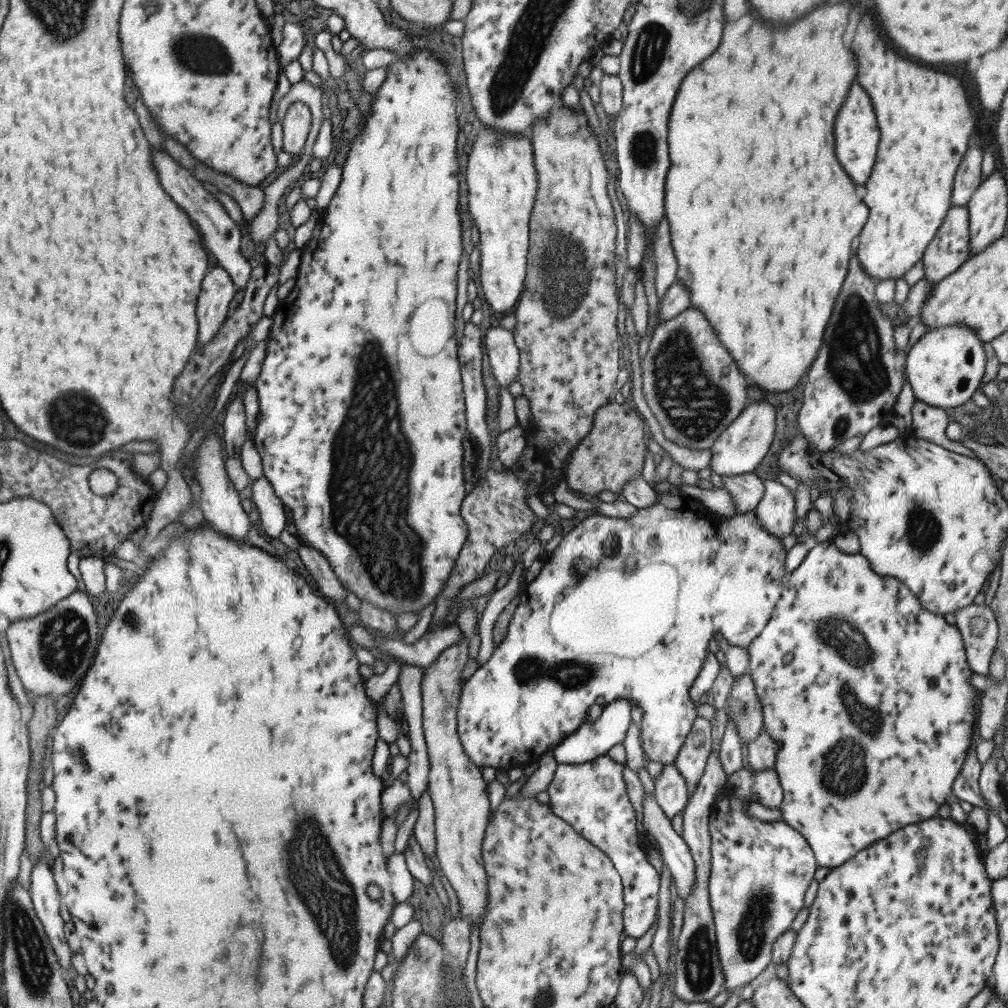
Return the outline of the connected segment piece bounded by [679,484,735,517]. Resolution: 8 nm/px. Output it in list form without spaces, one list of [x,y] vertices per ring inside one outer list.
[[[682,484],[679,489],[684,496],[689,496],[716,515],[730,517],[735,514],[731,497],[724,488],[713,486],[711,489],[701,489],[698,486]]]

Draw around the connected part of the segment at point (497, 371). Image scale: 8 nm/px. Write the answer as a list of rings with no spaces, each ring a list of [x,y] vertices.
[[[494,324],[486,330],[483,344],[485,344],[487,362],[498,382],[498,387],[507,389],[513,379],[517,380],[516,374],[519,368],[519,355],[512,331]]]

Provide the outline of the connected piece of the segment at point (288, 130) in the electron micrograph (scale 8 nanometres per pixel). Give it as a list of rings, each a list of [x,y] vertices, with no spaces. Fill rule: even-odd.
[[[301,101],[292,102],[282,121],[283,151],[294,156],[301,150],[311,124],[309,107]]]

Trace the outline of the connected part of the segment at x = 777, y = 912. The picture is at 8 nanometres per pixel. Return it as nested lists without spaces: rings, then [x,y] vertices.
[[[725,794],[725,796],[716,797],[716,801],[712,805],[710,815],[708,816],[708,831],[710,834],[710,873],[707,885],[708,899],[714,925],[716,953],[720,967],[722,968],[724,989],[728,992],[731,992],[733,988],[743,987],[745,984],[751,982],[769,962],[772,962],[771,945],[783,931],[791,928],[791,922],[794,921],[797,911],[800,911],[804,907],[803,893],[807,886],[809,886],[811,880],[813,880],[813,872],[815,872],[815,868],[817,867],[812,850],[799,832],[793,830],[793,828],[783,822],[763,823],[759,821],[759,819],[749,817],[745,814],[746,808],[747,804],[735,797],[735,794]]]

